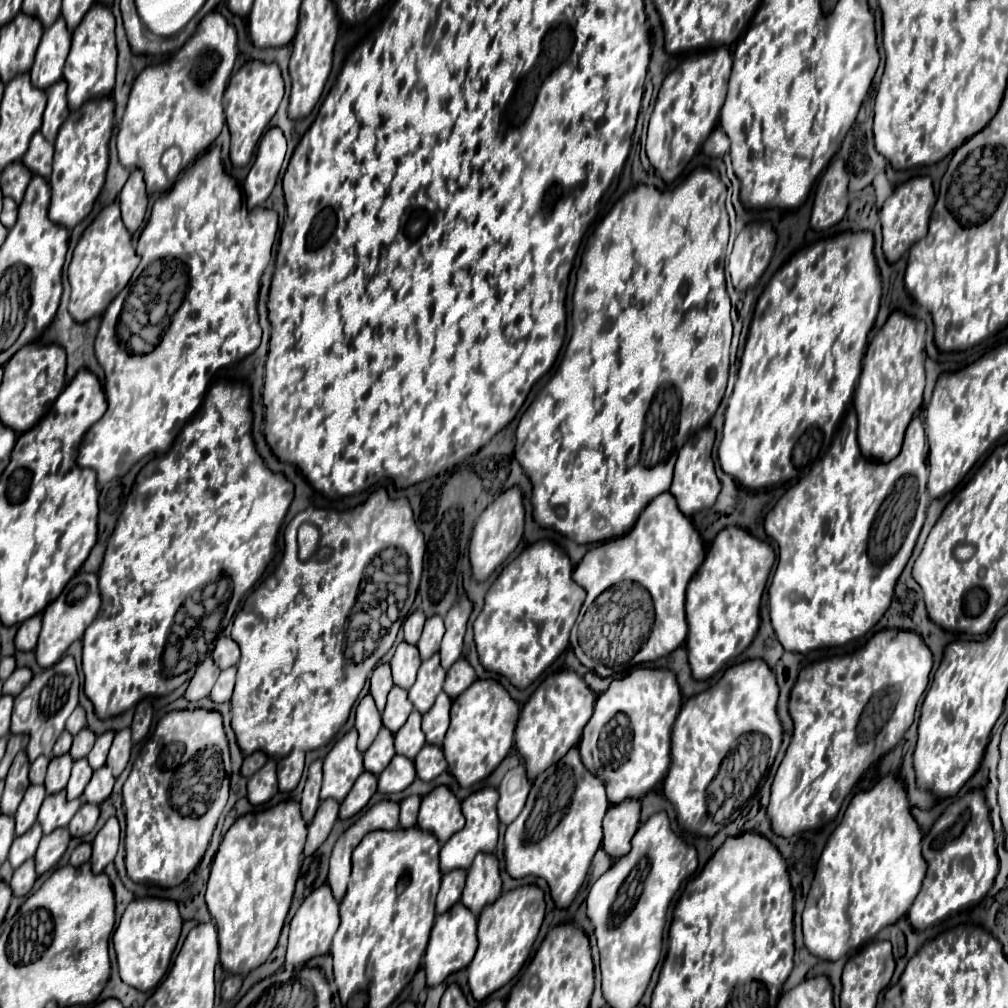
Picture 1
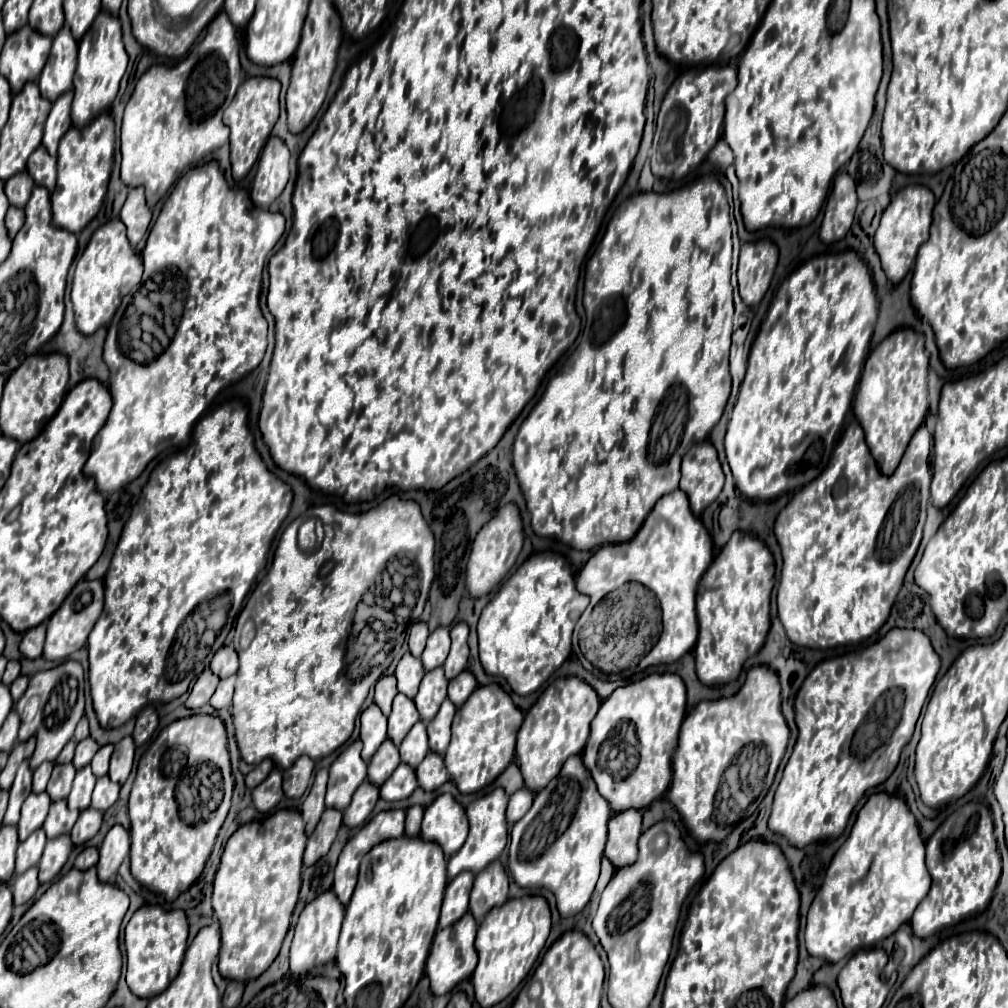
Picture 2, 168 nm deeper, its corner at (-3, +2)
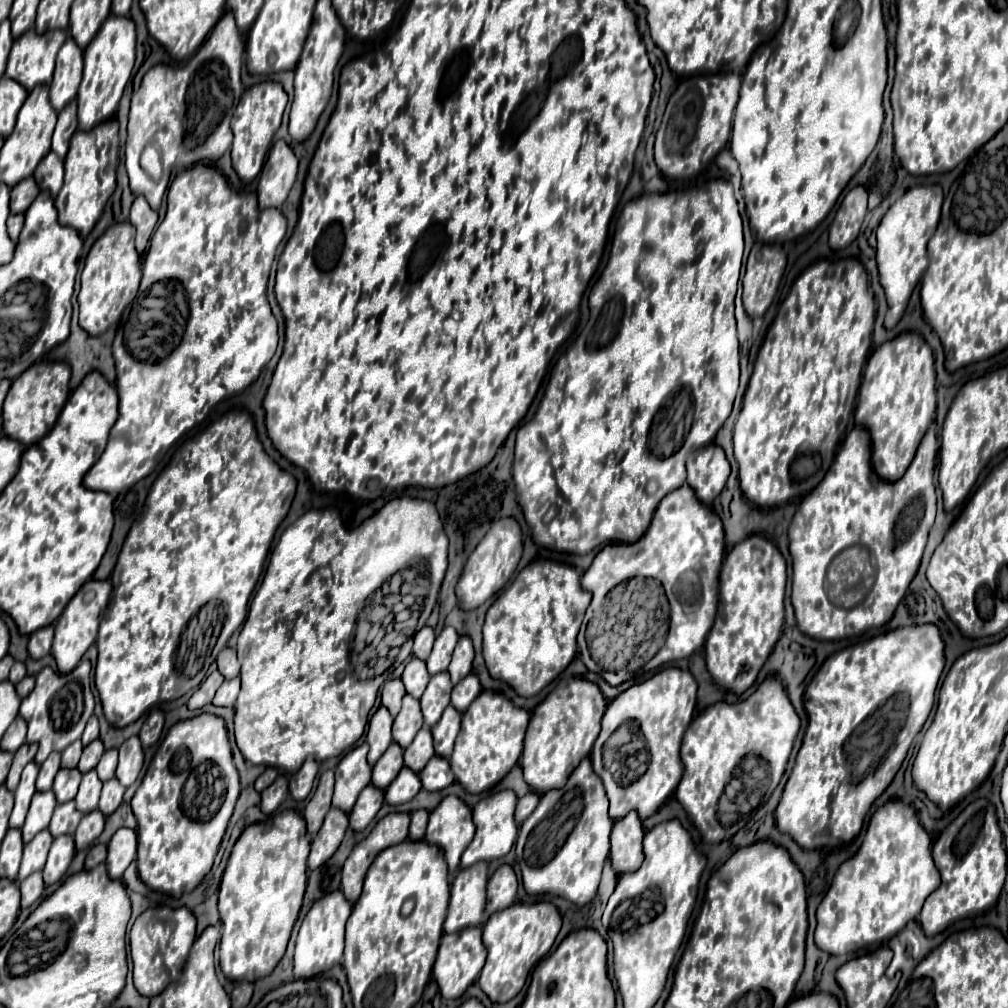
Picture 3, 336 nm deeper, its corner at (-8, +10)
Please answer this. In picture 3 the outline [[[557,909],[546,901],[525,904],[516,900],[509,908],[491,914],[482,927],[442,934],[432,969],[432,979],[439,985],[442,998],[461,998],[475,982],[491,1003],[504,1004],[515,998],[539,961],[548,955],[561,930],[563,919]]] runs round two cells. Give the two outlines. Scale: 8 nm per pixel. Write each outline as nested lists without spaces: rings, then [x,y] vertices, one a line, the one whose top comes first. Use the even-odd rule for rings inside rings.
[[[516,900],[509,908],[486,919],[482,925],[482,942],[488,956],[477,982],[491,1003],[504,1004],[515,998],[539,961],[548,955],[562,926],[562,915],[557,909],[546,901],[525,904]]]
[[[471,927],[460,930],[459,933],[441,935],[436,961],[432,969],[432,979],[439,985],[439,991],[444,999],[458,999],[464,992],[478,981],[484,968],[488,951],[482,942],[482,927]]]

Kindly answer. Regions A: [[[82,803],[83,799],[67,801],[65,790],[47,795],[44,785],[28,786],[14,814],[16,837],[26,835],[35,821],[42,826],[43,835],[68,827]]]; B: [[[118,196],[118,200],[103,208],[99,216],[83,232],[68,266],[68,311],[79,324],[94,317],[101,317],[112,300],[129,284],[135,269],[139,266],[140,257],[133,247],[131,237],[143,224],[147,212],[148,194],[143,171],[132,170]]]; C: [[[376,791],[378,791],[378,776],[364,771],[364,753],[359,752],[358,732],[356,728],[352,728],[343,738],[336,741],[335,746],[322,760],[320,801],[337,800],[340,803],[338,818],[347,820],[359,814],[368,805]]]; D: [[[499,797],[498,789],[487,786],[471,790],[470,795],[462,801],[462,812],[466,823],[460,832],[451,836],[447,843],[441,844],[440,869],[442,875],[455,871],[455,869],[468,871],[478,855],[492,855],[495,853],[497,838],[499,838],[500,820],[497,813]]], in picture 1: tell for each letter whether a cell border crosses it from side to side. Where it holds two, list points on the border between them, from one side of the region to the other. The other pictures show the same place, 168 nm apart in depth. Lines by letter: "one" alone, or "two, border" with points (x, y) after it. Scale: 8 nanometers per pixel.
A: two, border (47, 795), (43, 799), (37, 813), (38, 820)
B: two, border (117, 200), (124, 227), (131, 234)
C: two, border (364, 771), (356, 778), (346, 796), (339, 802)
D: one

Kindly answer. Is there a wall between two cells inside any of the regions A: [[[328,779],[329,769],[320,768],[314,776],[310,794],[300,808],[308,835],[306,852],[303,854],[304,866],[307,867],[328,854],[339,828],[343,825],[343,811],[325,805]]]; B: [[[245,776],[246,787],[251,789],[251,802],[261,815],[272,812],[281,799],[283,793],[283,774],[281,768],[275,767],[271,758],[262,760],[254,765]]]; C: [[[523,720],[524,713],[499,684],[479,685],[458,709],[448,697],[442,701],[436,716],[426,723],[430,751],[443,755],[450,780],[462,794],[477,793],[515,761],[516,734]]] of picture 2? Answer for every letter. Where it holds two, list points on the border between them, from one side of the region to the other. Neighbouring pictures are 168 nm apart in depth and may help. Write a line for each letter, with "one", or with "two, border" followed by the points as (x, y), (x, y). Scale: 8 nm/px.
A: two, border (327, 807), (317, 822), (308, 836)
B: two, border (275, 767), (264, 778), (251, 789)
C: two, border (457, 709), (452, 718), (449, 743), (443, 754)

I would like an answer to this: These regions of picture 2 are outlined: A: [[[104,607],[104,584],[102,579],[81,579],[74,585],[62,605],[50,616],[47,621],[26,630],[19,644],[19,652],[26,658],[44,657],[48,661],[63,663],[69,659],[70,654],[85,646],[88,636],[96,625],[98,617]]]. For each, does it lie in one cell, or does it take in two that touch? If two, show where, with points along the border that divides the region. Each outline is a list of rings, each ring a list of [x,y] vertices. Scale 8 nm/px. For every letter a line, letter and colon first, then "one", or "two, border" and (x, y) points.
A: two, border (47, 621), (44, 639), (42, 656)

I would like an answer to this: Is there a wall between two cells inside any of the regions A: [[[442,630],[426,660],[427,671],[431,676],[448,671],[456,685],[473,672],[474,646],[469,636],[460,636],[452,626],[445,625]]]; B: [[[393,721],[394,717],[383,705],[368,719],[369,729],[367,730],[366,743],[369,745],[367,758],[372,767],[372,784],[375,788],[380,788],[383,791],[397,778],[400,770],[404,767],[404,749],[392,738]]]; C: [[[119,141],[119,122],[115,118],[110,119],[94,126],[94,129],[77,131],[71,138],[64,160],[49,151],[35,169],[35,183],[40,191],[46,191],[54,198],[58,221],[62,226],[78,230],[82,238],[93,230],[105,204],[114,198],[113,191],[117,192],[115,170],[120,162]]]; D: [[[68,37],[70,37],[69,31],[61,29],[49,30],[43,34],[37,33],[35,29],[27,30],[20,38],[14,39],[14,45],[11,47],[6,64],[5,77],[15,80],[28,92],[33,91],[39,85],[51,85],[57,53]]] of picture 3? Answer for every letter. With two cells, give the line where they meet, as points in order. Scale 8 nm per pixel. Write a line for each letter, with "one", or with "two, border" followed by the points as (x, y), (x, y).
A: two, border (460, 636), (448, 663), (448, 670)
B: two, border (393, 741), (381, 754), (372, 767)
C: two, border (64, 160), (62, 186), (54, 199)
D: one

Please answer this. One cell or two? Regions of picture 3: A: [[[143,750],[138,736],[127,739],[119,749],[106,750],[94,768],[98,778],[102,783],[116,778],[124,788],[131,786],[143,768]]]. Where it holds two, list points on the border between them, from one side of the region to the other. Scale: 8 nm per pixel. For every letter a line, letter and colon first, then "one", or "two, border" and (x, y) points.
A: two, border (118, 749), (115, 768), (116, 777)

